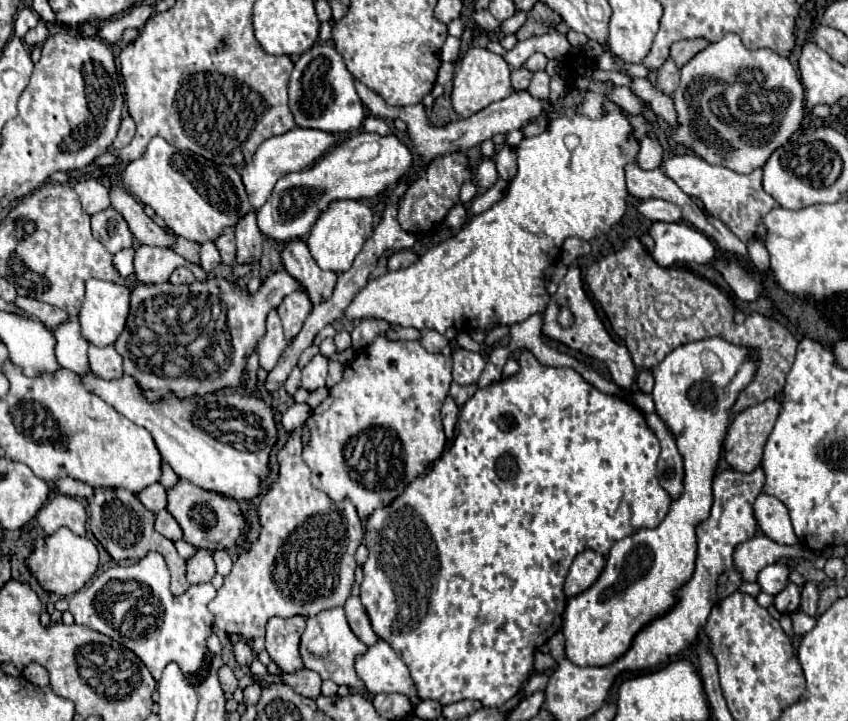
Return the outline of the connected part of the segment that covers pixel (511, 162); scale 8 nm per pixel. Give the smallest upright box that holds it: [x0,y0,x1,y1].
[494,145,516,181]

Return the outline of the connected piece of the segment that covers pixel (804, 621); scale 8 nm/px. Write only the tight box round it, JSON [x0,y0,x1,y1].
[790,609,816,635]

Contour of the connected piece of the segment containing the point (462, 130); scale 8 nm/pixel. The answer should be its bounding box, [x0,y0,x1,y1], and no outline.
[356,81,550,167]

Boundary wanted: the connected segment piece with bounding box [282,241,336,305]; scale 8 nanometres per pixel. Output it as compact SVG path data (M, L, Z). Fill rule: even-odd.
M290 241L282 251L282 263L286 271L306 289L312 305L324 303L334 293L336 273L322 271L312 259L304 241Z

